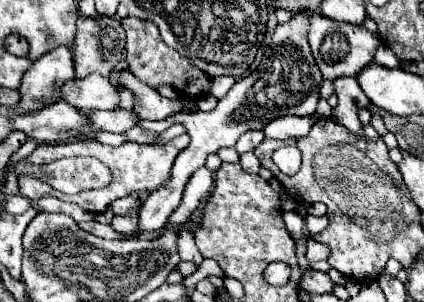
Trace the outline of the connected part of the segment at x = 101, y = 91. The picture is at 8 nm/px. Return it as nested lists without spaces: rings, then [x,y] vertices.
[[[93,73],[85,79],[67,81],[61,87],[61,99],[83,113],[93,109],[115,109],[119,103],[117,89],[99,73]]]

